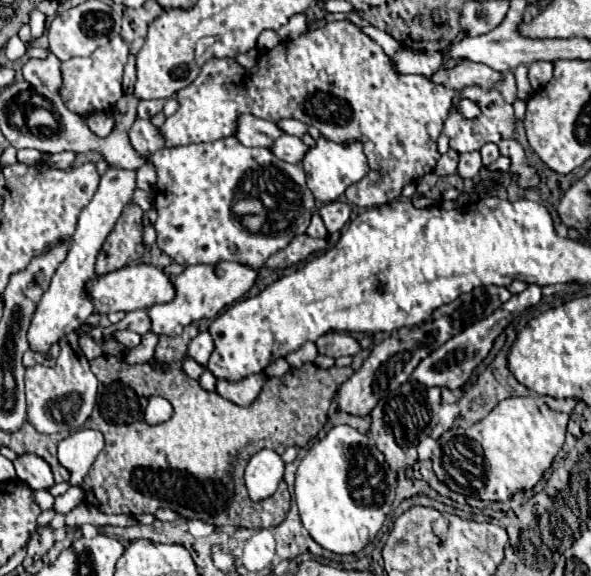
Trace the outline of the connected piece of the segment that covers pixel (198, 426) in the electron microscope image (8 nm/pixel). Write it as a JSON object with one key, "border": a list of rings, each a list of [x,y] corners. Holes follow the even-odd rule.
{"border":[[[187,325],[181,335],[177,337],[159,337],[159,345],[155,349],[155,359],[165,361],[171,365],[171,371],[155,369],[151,363],[143,365],[127,365],[121,357],[103,355],[99,359],[91,361],[91,371],[99,379],[99,397],[97,405],[85,423],[87,429],[97,429],[105,435],[105,447],[95,459],[89,475],[85,477],[85,483],[81,485],[87,503],[97,507],[99,511],[107,515],[119,513],[119,489],[121,489],[121,507],[127,513],[155,513],[159,507],[175,511],[183,521],[209,521],[217,529],[235,525],[235,527],[275,527],[279,525],[287,511],[290,510],[291,496],[287,484],[279,483],[277,491],[267,501],[251,501],[247,487],[243,480],[244,469],[250,459],[246,454],[247,445],[257,445],[259,449],[271,447],[277,453],[283,453],[287,447],[305,447],[313,437],[317,437],[319,429],[327,421],[327,409],[331,405],[331,399],[335,395],[335,389],[353,373],[351,367],[331,367],[331,369],[319,369],[313,363],[305,363],[301,369],[289,369],[283,377],[267,379],[259,399],[249,407],[239,407],[231,403],[229,399],[223,399],[221,395],[213,391],[203,391],[197,381],[189,379],[181,371],[181,359],[185,359],[187,343],[197,335],[195,325]],[[153,395],[161,395],[169,399],[175,413],[169,421],[161,425],[147,425],[143,421],[143,411],[147,405],[147,399]]]}

